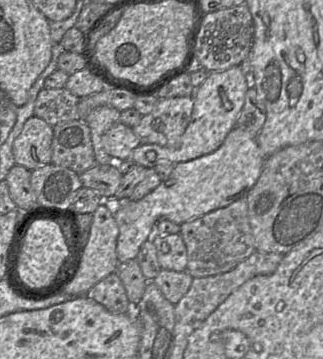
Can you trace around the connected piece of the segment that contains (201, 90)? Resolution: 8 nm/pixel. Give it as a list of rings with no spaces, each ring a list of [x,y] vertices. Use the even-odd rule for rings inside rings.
[[[240,65],[209,73],[205,81],[195,90],[190,122],[177,144],[172,146],[140,144],[126,160],[146,168],[155,168],[161,160],[170,160],[173,163],[186,162],[216,151],[235,127],[249,87]]]

